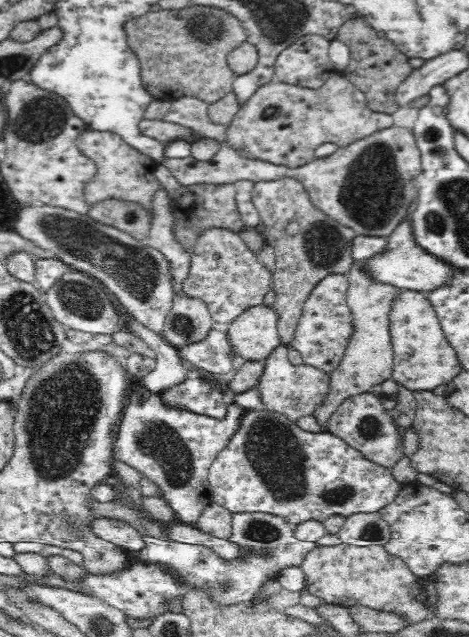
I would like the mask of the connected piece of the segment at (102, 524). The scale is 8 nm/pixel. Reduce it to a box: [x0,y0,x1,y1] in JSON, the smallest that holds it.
[92,517,143,551]

